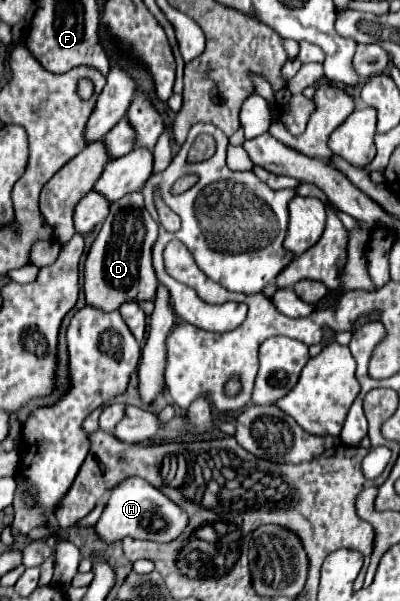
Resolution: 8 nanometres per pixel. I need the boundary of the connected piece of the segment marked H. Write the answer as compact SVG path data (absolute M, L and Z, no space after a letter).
M126 478L124 482L120 482L110 490L108 504L98 524L94 526L94 532L104 544L120 542L126 536L132 536L138 540L170 542L184 530L186 524L188 524L186 512L178 508L170 498L166 498L160 490L156 490L152 484L148 484L142 478Z

